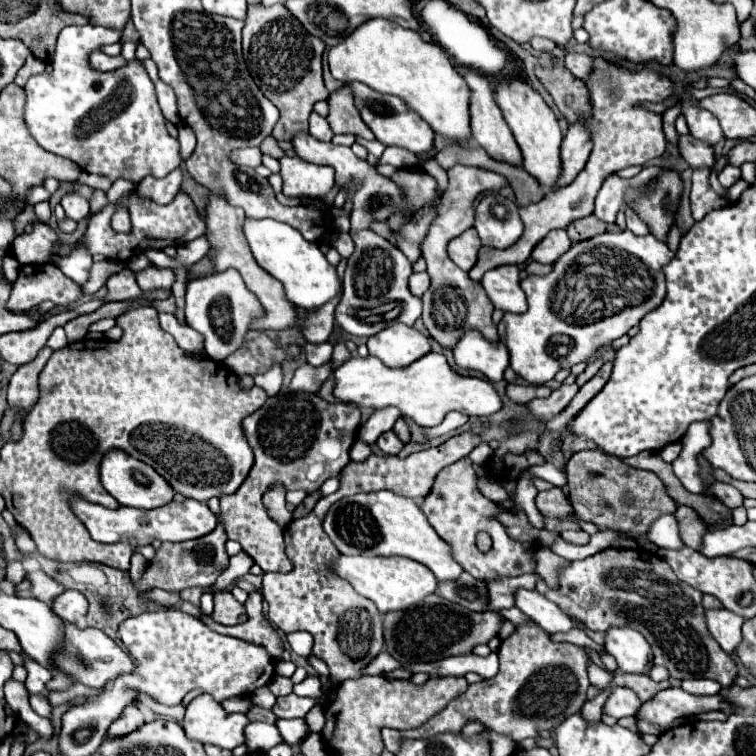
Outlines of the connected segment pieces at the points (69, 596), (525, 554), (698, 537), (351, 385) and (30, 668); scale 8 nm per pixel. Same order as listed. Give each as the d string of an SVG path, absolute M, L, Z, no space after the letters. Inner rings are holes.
M64 590L60 596L52 602L52 612L58 614L66 622L76 622L80 616L84 616L88 610L88 602L82 592L78 590Z
M460 458L458 462L446 466L436 476L432 492L424 498L420 504L420 510L428 518L430 526L436 530L436 534L446 540L452 550L454 558L462 564L466 572L470 572L478 580L498 580L506 576L522 576L532 574L536 570L536 548L538 544L532 542L518 542L512 540L506 532L506 526L496 518L496 514L504 512L500 504L488 500L478 490L478 476L472 468L470 458ZM488 532L492 538L492 548L488 552L480 552L476 546L476 534Z
M678 506L676 518L678 518L678 524L680 524L680 536L684 538L684 544L694 548L694 550L700 550L704 534L708 532L700 514L690 506Z
M428 352L404 368L388 368L374 356L352 356L334 370L334 396L358 408L382 410L394 406L404 418L412 418L418 426L436 426L450 410L458 410L466 416L490 416L502 406L500 396L488 380L452 372L446 358L436 352Z
M20 654L20 656L24 660L24 668L28 672L26 682L24 682L26 688L28 688L28 692L30 694L44 694L44 696L48 696L48 690L44 688L46 682L48 682L48 678L50 678L48 670L44 670L44 666L40 666L32 658L28 658L28 654Z

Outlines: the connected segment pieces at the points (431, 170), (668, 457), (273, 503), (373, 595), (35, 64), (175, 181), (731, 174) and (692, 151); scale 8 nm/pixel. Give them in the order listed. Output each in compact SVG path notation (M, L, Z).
M428 159L423 164L423 169L436 178L436 182L438 182L438 188L436 188L436 196L440 196L440 194L444 194L444 190L446 190L446 184L448 184L448 180L446 180L447 173L444 169L442 169L439 165L433 165L433 159Z
M672 442L668 446L664 446L660 450L660 456L666 460L666 462L674 462L678 456L680 456L680 450L682 450L682 444L680 442Z
M274 484L268 488L268 492L262 496L262 502L270 514L270 518L278 524L278 526L286 526L292 520L292 512L286 508L286 500L284 500L284 486L282 484Z
M340 556L336 562L336 574L346 578L356 588L358 594L362 594L364 598L370 598L382 614L416 606L418 602L422 602L428 594L432 594L438 588L438 582L430 568L410 558L402 558L402 556L388 556L388 558L384 556L376 556L376 558Z
M30 56L28 60L26 60L26 64L22 66L22 70L18 72L18 76L16 76L16 84L18 86L24 86L26 82L28 82L28 78L30 76L34 76L34 74L42 74L44 72L44 68L46 68L46 64L42 62L42 60L38 60L38 58L34 58L34 56Z
M176 168L162 179L144 178L136 189L141 196L148 196L160 204L168 204L180 190L180 182L182 182L182 170Z
M726 164L726 166L720 170L720 174L718 174L720 184L726 186L726 188L732 186L738 178L740 178L740 168L738 168L738 166L732 166L732 164Z
M690 134L678 138L678 150L682 158L690 164L692 170L696 168L710 168L714 164L714 150L712 146L692 138Z

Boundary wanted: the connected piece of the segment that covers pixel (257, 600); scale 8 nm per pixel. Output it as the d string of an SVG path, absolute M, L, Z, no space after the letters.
M258 590L250 592L244 606L246 606L246 612L248 612L248 620L244 624L224 626L214 622L210 616L200 616L200 620L204 624L208 624L214 632L252 642L256 646L264 646L266 652L274 660L280 660L282 652L284 652L284 646L282 646L282 640L280 640L278 632L274 630L274 626L266 620L266 616L262 612L262 594Z

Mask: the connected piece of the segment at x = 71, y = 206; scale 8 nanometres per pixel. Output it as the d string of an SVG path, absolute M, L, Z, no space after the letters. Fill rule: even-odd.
M78 192L64 194L64 198L62 198L60 204L62 204L66 216L72 218L72 220L76 220L76 222L80 222L80 220L82 220L84 216L88 216L88 212L90 212L88 200L86 200L82 194L78 194Z

